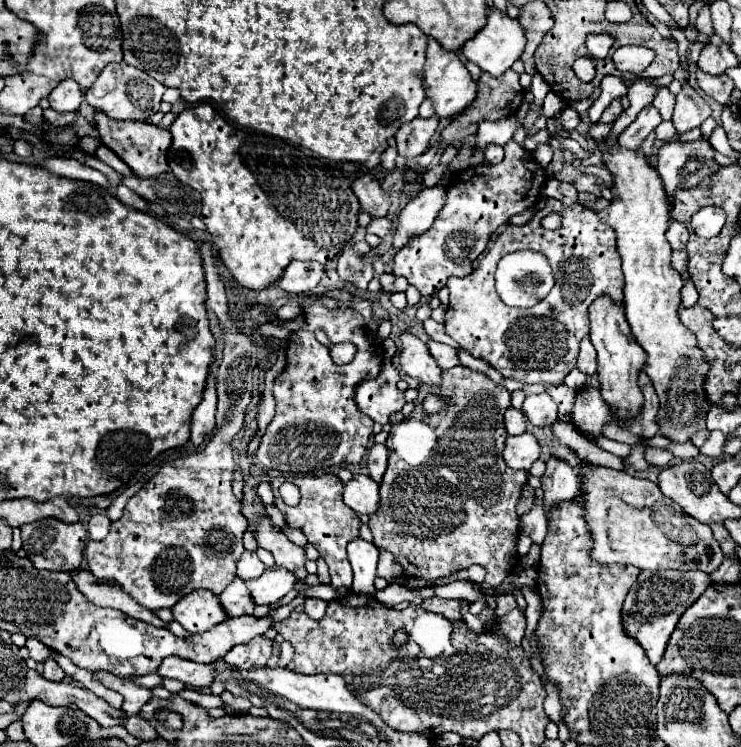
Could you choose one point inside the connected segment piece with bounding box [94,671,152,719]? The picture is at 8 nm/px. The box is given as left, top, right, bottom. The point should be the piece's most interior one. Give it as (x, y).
(134, 697)

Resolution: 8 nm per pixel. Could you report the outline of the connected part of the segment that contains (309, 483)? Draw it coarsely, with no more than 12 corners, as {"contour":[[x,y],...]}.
{"contour":[[336,475],[294,477],[302,493],[286,525],[302,531],[330,567],[338,597],[352,593],[346,545],[360,519],[342,501]]}

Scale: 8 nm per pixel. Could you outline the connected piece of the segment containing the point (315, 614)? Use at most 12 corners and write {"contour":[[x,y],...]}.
{"contour":[[308,597],[304,603],[306,615],[316,619],[324,617],[326,601]]}

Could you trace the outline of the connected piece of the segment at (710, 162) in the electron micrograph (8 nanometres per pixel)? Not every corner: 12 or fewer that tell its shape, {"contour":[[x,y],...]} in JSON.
{"contour":[[706,139],[670,141],[656,171],[668,203],[718,169]]}

